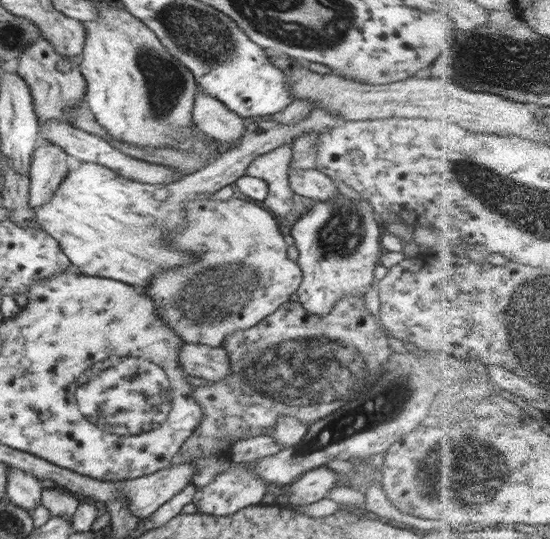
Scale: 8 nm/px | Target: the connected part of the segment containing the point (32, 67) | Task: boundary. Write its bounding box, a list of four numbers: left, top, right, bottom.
[17,38,87,125]

